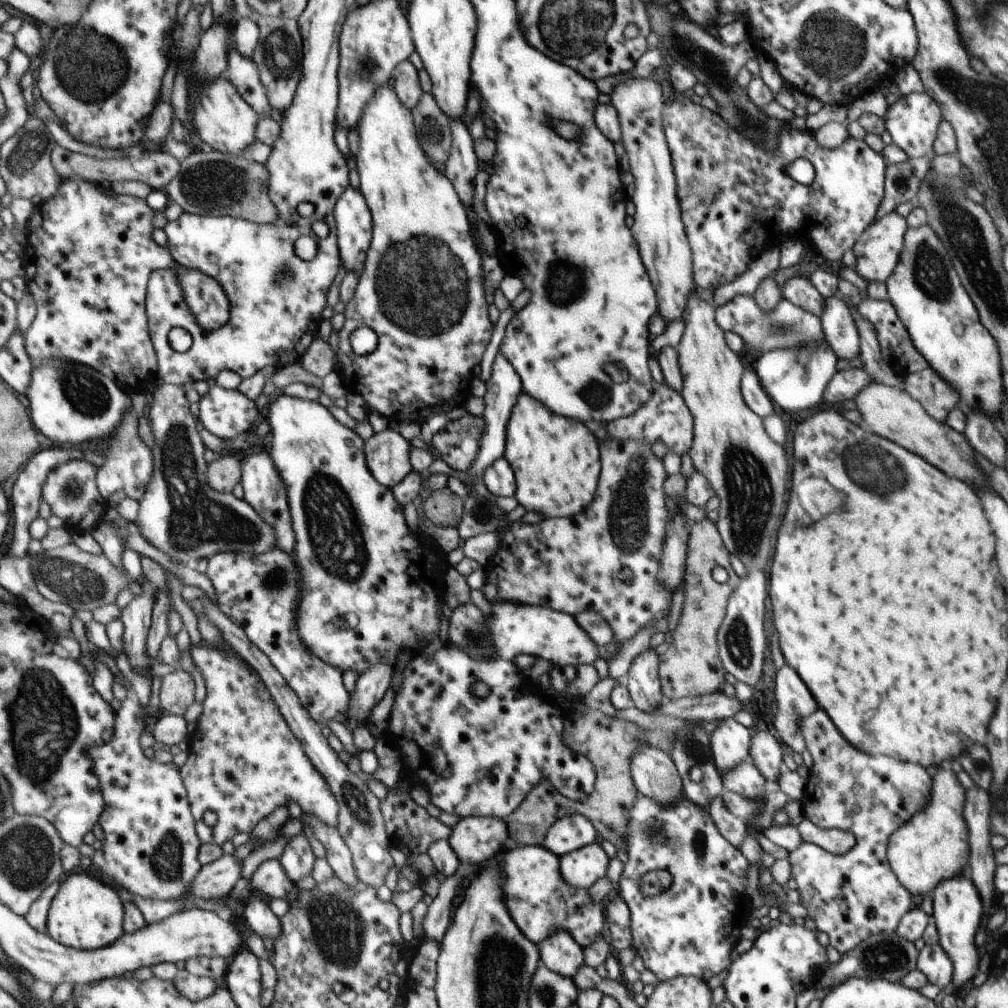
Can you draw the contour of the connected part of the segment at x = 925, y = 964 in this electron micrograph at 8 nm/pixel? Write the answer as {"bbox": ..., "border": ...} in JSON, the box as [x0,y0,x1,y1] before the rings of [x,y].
{"bbox":[917,944,953,990],"border":[[[939,944],[926,945],[919,950],[917,969],[926,976],[928,983],[938,986],[940,990],[952,989],[953,964]]]}

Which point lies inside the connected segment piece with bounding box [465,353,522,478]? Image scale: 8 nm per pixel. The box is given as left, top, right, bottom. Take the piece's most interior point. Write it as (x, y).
(504, 386)

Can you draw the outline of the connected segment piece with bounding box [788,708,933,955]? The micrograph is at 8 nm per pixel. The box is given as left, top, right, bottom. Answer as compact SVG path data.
M820 708L812 716L800 720L800 734L804 736L806 748L813 758L801 800L804 819L818 828L850 832L855 836L855 845L845 855L834 855L814 843L802 842L798 848L789 852L788 859L792 878L798 884L796 888L800 892L800 902L806 908L808 916L814 920L818 931L828 934L830 945L841 955L846 955L868 936L880 932L897 932L902 916L912 910L912 896L892 872L886 850L890 836L914 814L928 806L933 795L933 774L919 764L892 760L882 755L870 756L870 753L854 748L833 720L830 720L829 714Z

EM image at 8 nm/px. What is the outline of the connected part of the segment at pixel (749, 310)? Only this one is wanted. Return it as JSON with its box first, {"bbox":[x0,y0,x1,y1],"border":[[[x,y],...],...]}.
{"bbox":[716,294,825,354],"border":[[[749,294],[736,296],[722,308],[716,308],[716,321],[724,332],[735,332],[738,336],[742,336],[745,344],[750,344],[750,348],[754,348],[760,354],[778,348],[800,348],[825,340],[821,317],[806,312],[806,309],[798,308],[798,305],[786,299],[780,299],[774,310],[762,310],[753,296]]]}

